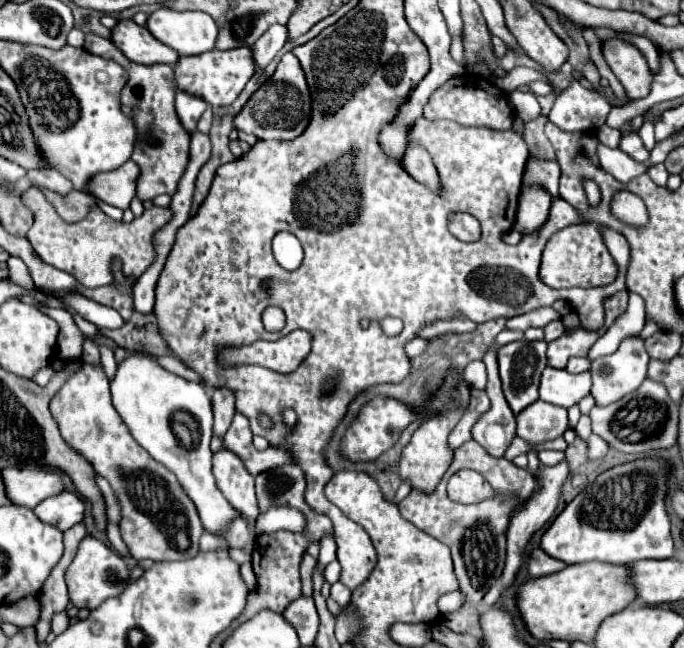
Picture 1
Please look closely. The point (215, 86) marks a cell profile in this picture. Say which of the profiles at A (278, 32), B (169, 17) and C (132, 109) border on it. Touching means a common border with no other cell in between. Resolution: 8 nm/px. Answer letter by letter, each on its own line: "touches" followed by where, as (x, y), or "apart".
A: touches (253, 58)
B: touches (196, 54)
C: touches (173, 78)

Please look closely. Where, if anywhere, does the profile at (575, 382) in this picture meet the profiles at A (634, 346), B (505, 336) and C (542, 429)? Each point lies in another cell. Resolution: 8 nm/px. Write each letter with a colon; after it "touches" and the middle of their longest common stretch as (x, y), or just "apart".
A: touches (591, 380)
B: apart
C: touches (552, 403)

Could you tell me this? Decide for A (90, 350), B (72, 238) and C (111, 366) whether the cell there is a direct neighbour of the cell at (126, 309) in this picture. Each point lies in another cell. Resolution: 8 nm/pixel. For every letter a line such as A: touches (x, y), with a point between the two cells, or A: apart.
A: apart
B: touches (101, 286)
C: apart

